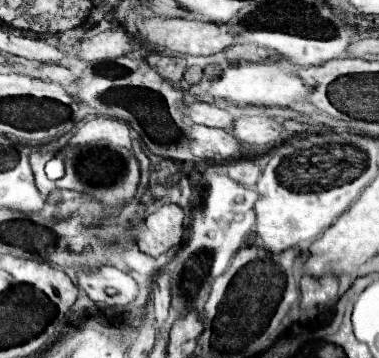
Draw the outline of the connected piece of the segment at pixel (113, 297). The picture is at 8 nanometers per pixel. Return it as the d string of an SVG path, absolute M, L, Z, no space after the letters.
M101 267L93 273L79 271L79 287L95 301L109 307L127 305L137 299L137 283L117 267Z

